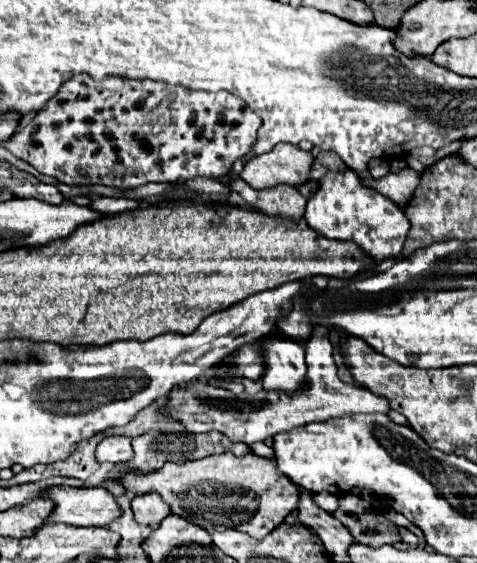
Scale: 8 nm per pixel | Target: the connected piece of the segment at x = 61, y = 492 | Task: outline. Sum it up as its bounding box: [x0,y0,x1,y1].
[42,487,122,527]

